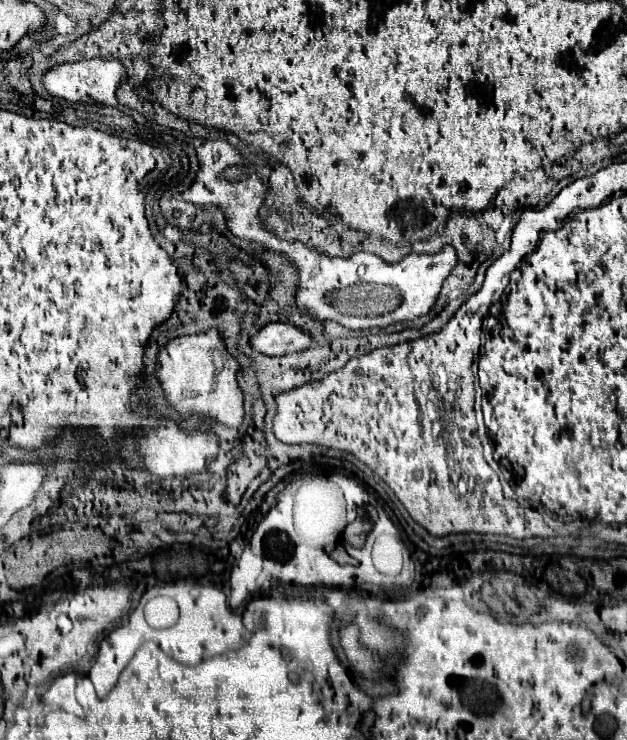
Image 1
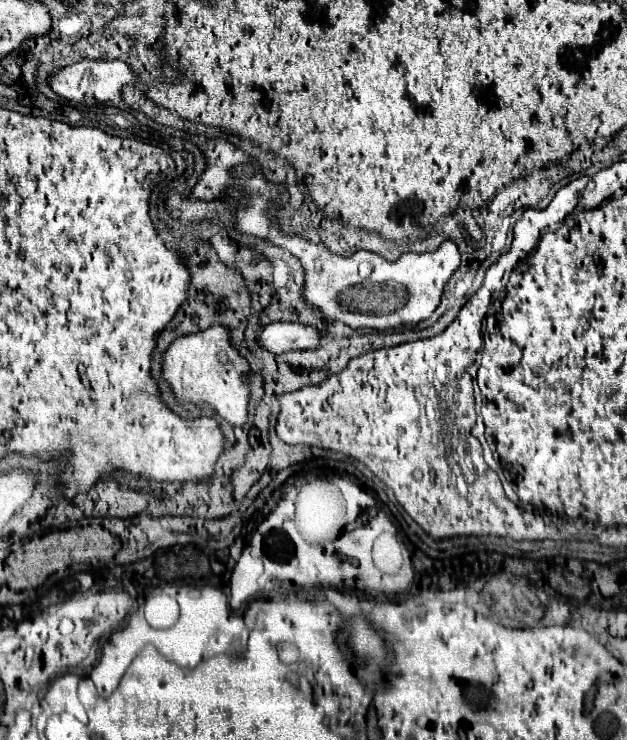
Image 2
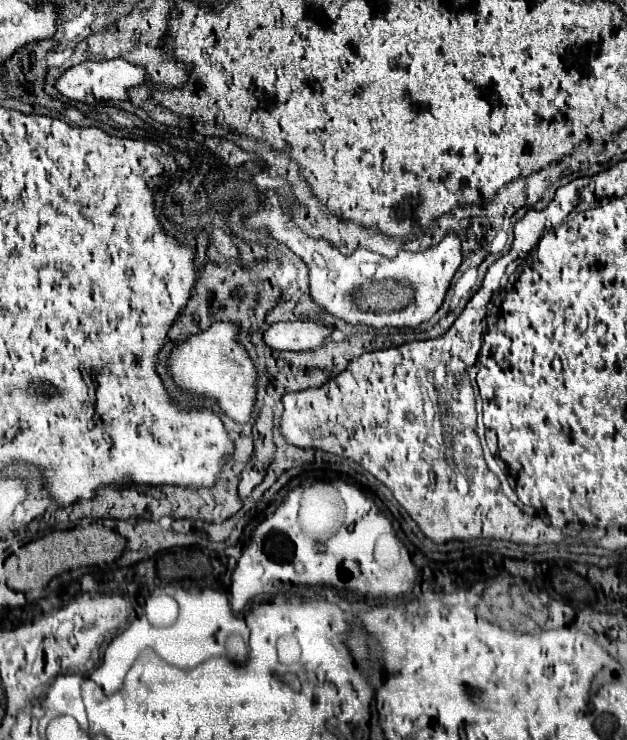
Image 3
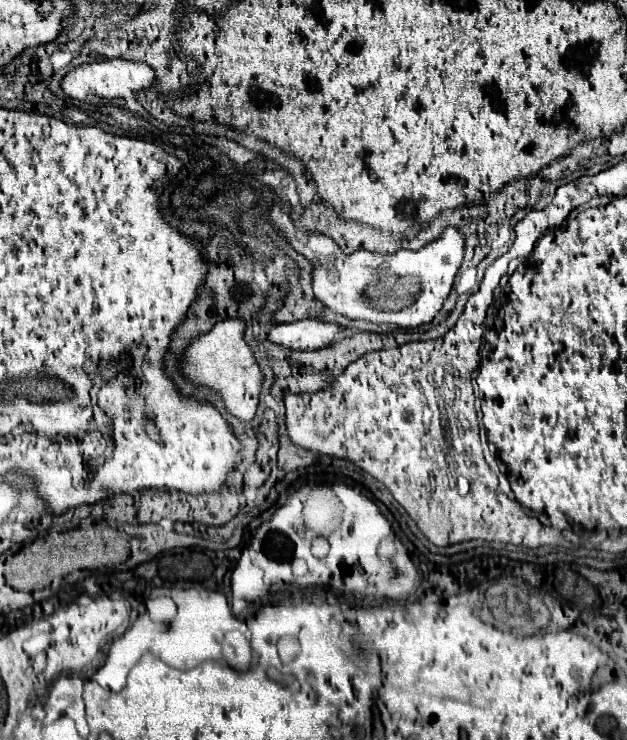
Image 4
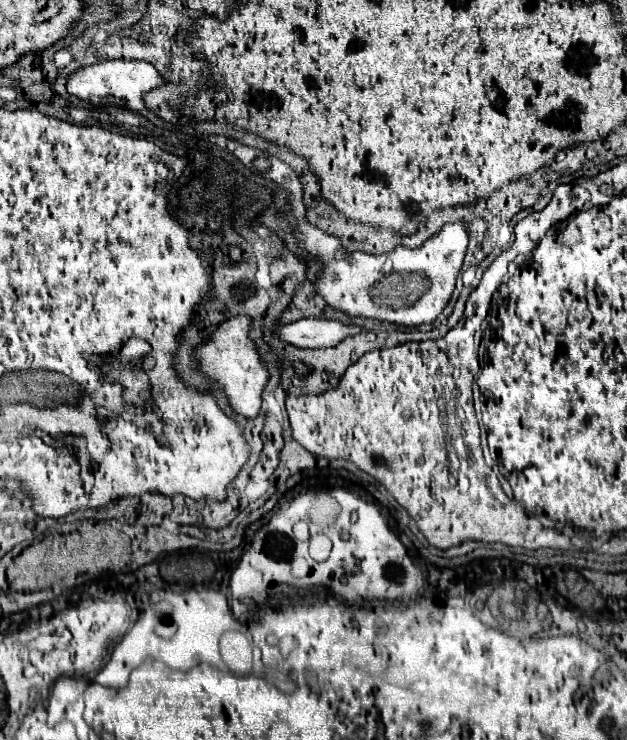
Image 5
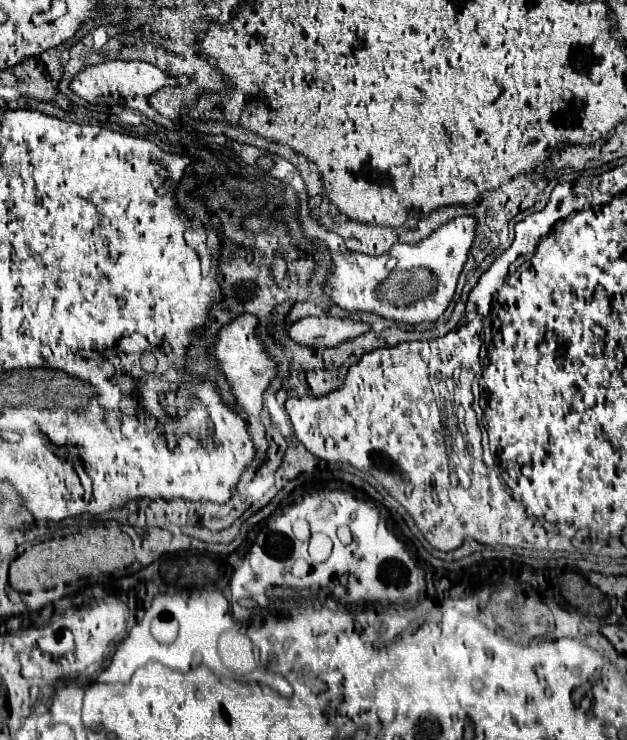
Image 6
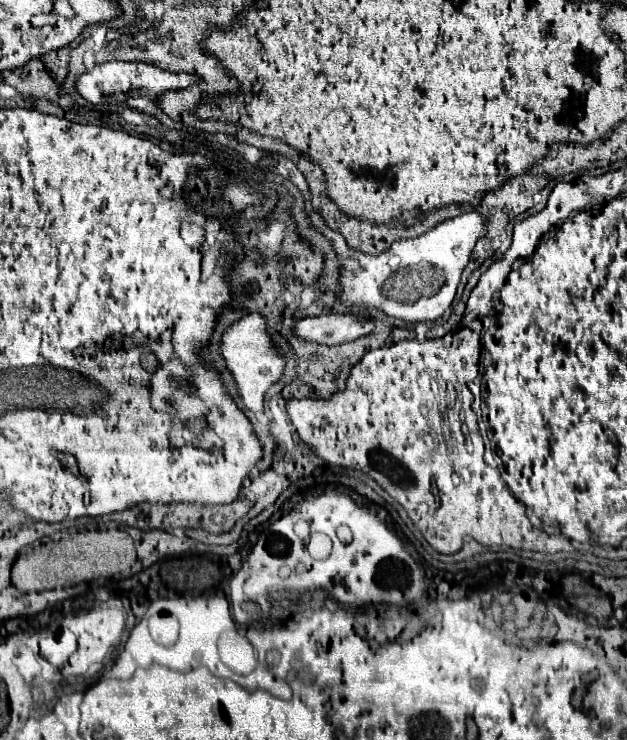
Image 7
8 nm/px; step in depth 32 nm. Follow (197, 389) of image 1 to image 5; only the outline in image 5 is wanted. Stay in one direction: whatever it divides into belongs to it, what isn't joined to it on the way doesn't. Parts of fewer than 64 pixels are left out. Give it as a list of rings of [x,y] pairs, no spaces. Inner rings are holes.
[[[250,316],[230,318],[228,322],[222,322],[212,334],[212,338],[196,350],[196,358],[200,362],[202,372],[208,376],[210,382],[218,382],[226,390],[232,410],[246,418],[258,416],[262,404],[260,396],[270,378],[270,372],[262,356],[258,354],[254,340],[250,338],[250,324],[252,324]]]

